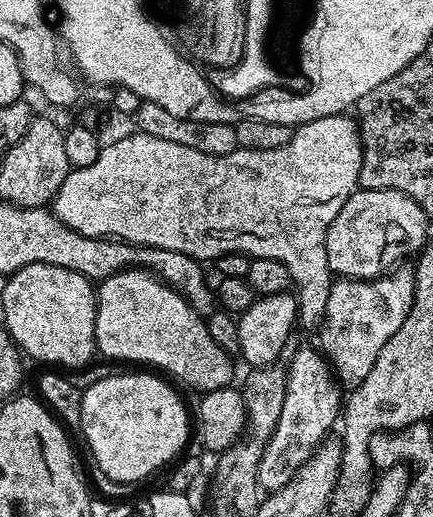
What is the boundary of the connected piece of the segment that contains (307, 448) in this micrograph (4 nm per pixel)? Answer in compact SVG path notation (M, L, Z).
M301 345L286 364L286 391L281 416L275 431L270 435L262 451L258 465L260 488L267 493L281 490L292 480L301 465L311 459L312 453L332 432L331 427L338 422L343 407L343 391L334 377L334 372L326 358L314 347Z

